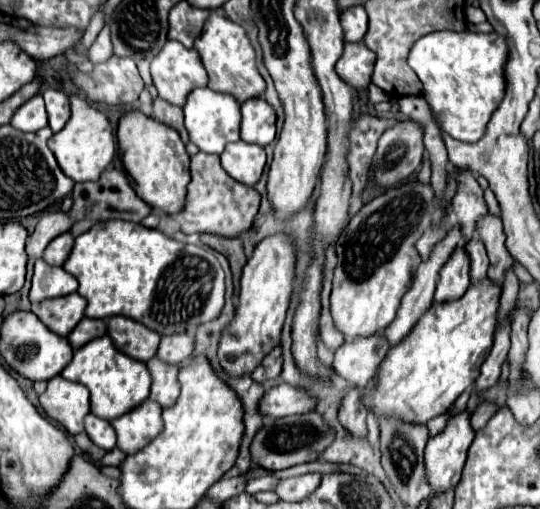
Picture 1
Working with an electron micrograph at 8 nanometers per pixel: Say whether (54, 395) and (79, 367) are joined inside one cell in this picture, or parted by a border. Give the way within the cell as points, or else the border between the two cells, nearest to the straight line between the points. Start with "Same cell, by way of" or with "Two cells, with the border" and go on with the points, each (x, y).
Two cells, with the border (61, 375), (62, 377), (64, 377), (64, 379), (67, 379), (68, 381), (81, 383), (82, 385), (85, 385), (88, 388), (91, 403), (91, 412)

